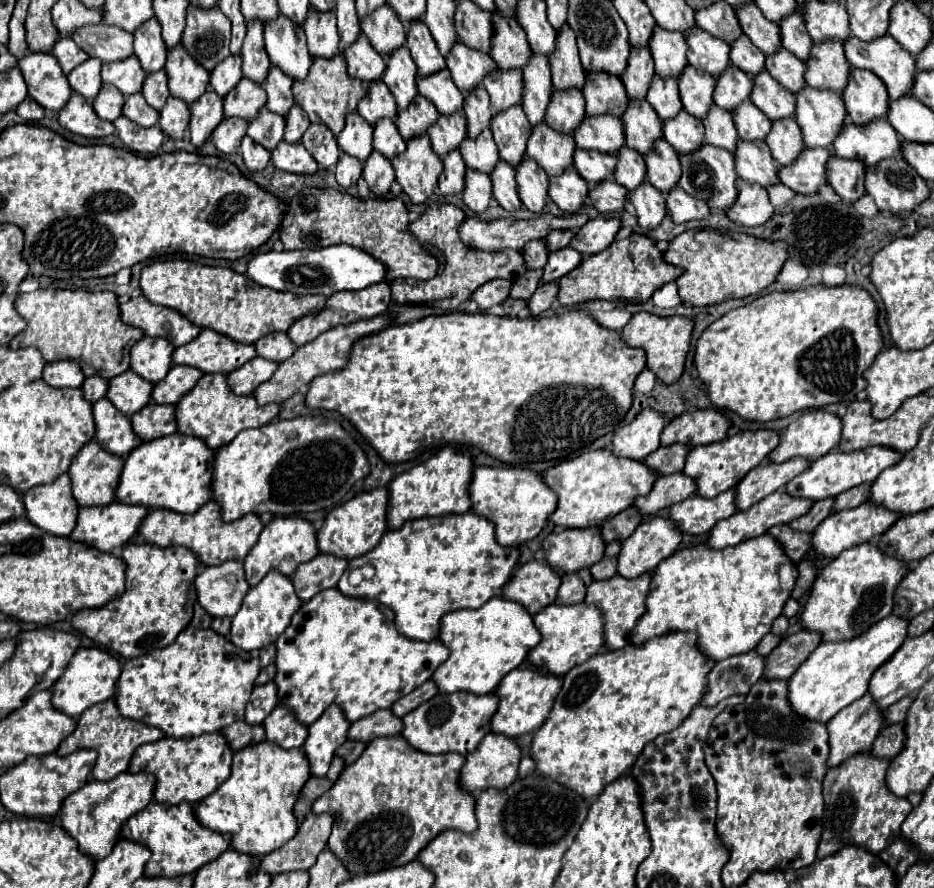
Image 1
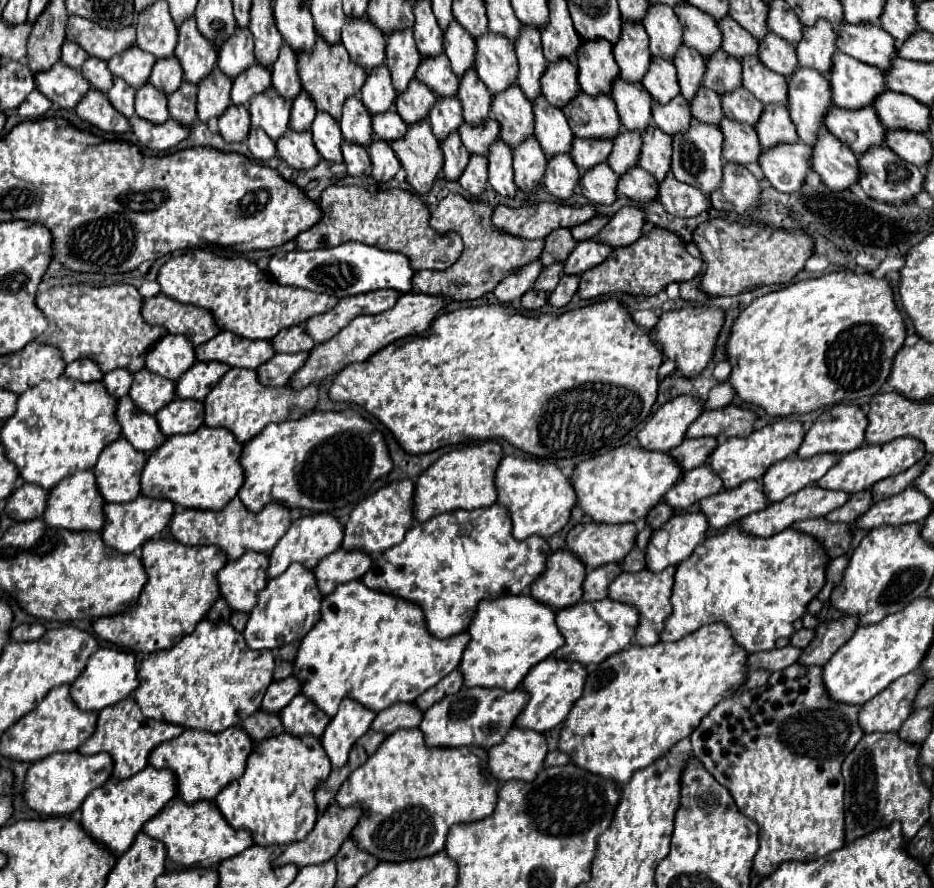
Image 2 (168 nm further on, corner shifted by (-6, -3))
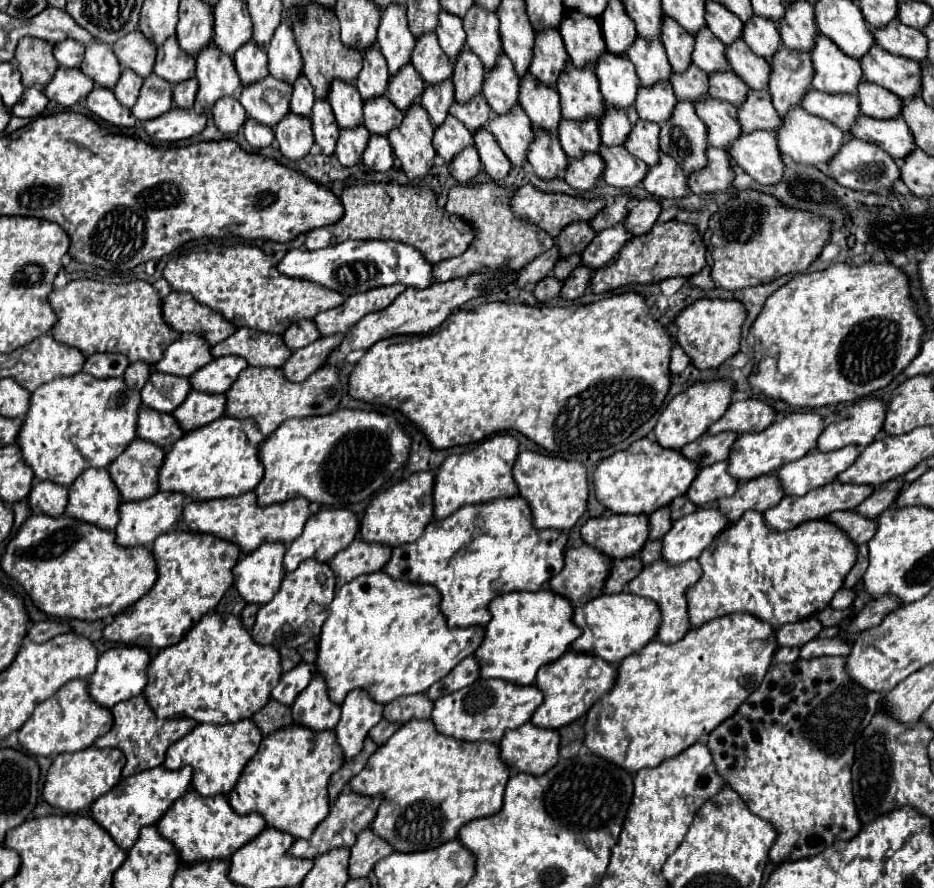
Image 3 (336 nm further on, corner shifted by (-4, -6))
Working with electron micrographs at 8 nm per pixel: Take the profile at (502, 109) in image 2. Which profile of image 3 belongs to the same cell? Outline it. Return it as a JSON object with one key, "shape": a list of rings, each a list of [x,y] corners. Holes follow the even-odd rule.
{"shape":[[[502,53],[496,59],[496,67],[486,73],[482,95],[494,113],[504,115],[518,103],[518,75],[512,67],[512,61]]]}

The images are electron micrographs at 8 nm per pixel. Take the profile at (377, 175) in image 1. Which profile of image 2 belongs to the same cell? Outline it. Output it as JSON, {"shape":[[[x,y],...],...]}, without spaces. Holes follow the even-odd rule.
{"shape":[[[374,140],[368,146],[370,162],[372,162],[372,178],[380,184],[386,184],[400,170],[400,160],[392,152],[390,144],[384,140]]]}

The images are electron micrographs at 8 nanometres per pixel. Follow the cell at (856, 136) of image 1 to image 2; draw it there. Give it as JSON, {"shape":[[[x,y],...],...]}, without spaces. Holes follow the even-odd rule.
{"shape":[[[832,106],[824,124],[828,132],[846,144],[856,156],[862,156],[874,146],[882,146],[886,138],[886,128],[870,106],[860,110],[844,110]]]}

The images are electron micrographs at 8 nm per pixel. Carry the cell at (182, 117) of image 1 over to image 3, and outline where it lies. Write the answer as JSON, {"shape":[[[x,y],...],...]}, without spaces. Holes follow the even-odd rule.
{"shape":[[[196,77],[186,79],[184,83],[176,83],[174,85],[174,105],[176,107],[182,107],[182,109],[192,107],[194,105],[194,99],[196,99],[196,91],[198,91]]]}

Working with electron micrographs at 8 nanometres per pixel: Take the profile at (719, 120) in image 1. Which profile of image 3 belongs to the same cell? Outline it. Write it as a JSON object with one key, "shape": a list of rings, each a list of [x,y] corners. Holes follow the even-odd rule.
{"shape":[[[694,63],[692,67],[688,67],[688,71],[684,71],[684,75],[672,73],[670,83],[678,99],[694,101],[708,93],[708,75],[704,75],[704,71],[700,71],[700,67],[696,67]]]}

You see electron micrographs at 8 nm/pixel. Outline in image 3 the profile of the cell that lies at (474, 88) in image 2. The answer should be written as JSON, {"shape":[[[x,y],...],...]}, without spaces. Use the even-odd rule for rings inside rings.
{"shape":[[[466,49],[460,51],[460,59],[454,63],[452,83],[458,103],[468,103],[474,95],[478,95],[484,83],[484,65],[480,59],[476,59],[476,55]]]}

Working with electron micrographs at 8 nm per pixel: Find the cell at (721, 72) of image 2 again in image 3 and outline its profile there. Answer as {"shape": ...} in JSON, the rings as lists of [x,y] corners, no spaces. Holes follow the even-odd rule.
{"shape":[[[704,27],[704,31],[700,31],[700,35],[694,37],[692,63],[698,65],[700,69],[704,69],[706,73],[726,71],[728,61],[726,61],[724,49],[726,49],[726,45],[720,43],[720,39],[716,39],[716,35],[712,35],[712,31],[708,27]]]}

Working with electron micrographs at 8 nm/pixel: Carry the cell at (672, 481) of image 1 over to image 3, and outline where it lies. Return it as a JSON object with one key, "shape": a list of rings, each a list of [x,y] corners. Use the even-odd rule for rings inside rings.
{"shape":[[[720,461],[710,467],[702,467],[696,481],[688,489],[688,497],[694,505],[704,507],[708,503],[718,501],[720,497],[732,495],[738,487],[738,479],[732,479],[728,475],[728,461]]]}

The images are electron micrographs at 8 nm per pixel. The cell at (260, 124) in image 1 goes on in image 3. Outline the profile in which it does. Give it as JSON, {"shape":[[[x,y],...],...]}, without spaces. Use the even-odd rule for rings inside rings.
{"shape":[[[272,75],[242,87],[240,103],[246,109],[248,117],[274,127],[290,111],[292,85]]]}

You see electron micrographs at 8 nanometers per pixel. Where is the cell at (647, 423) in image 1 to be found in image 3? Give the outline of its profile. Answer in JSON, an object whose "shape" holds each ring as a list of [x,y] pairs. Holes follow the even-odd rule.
{"shape":[[[698,381],[698,383],[690,385],[686,391],[678,393],[668,403],[668,407],[660,413],[658,423],[654,427],[656,441],[666,449],[684,447],[686,443],[692,443],[702,433],[706,433],[706,429],[726,413],[728,405],[732,401],[732,395],[734,395],[732,381]]]}

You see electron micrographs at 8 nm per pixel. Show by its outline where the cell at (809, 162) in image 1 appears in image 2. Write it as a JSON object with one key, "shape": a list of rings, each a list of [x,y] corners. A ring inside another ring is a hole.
{"shape":[[[780,144],[770,152],[762,152],[760,168],[776,190],[798,192],[806,182],[806,174],[812,172],[812,148],[806,144]]]}

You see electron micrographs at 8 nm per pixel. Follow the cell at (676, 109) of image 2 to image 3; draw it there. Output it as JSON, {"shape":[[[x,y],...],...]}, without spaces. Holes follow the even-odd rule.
{"shape":[[[664,81],[664,83],[654,83],[654,87],[640,87],[634,107],[640,119],[662,125],[666,119],[670,119],[676,103],[678,99],[672,91],[672,85]]]}

